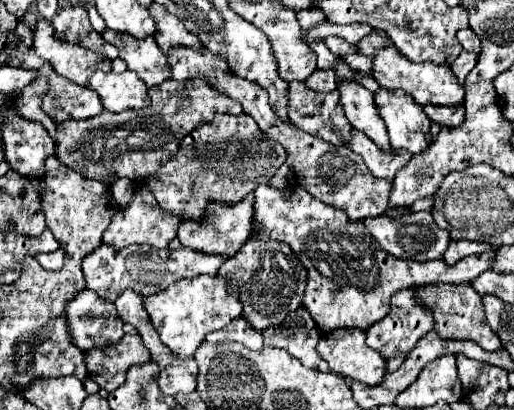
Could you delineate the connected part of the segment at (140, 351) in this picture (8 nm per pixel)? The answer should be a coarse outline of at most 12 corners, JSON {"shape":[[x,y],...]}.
{"shape":[[139,335],[87,351],[87,371],[105,391],[123,385],[135,363],[151,359]]}

